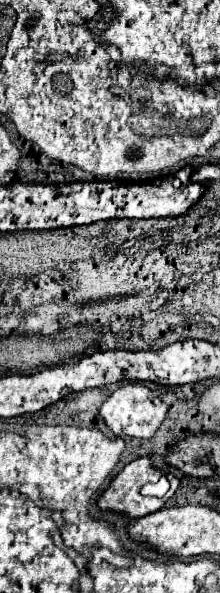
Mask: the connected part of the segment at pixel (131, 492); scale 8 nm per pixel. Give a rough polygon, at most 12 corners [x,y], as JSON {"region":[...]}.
{"region":[[150,458],[126,464],[96,500],[104,512],[140,518],[162,508],[180,480],[170,474],[164,498],[142,498],[140,488],[160,472]]}

